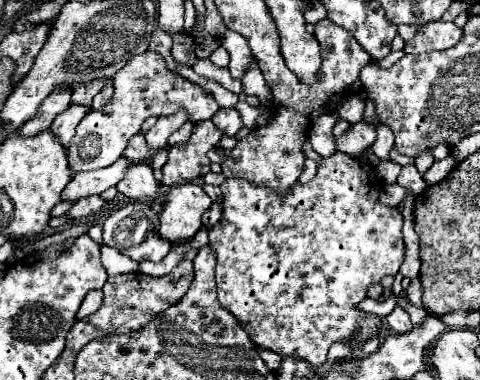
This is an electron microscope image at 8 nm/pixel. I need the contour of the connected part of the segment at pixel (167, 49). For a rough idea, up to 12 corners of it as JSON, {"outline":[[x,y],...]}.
{"outline":[[153,32],[149,50],[165,56],[169,70],[175,72],[171,56],[171,36],[161,32]]}

